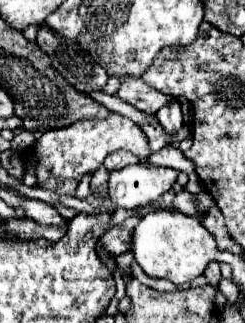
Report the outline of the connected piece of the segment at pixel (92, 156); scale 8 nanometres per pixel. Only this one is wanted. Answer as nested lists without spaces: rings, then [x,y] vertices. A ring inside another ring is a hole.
[[[111,113],[103,121],[77,121],[63,129],[45,131],[41,135],[41,139],[35,141],[33,149],[25,149],[21,153],[21,159],[27,169],[29,169],[29,165],[35,167],[35,175],[41,181],[45,181],[49,177],[71,177],[75,181],[81,181],[83,175],[95,173],[103,165],[105,157],[117,149],[131,151],[139,159],[147,157],[151,153],[143,129],[137,123],[133,123],[131,119]]]

